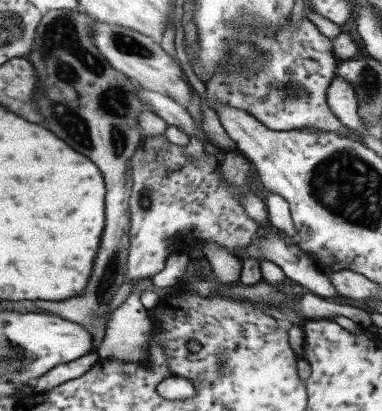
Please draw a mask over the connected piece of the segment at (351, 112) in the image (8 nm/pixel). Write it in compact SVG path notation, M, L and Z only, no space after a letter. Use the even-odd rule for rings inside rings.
M338 74L329 84L326 96L327 105L338 121L353 130L362 127L362 119L357 111L357 96L349 81L341 79Z

